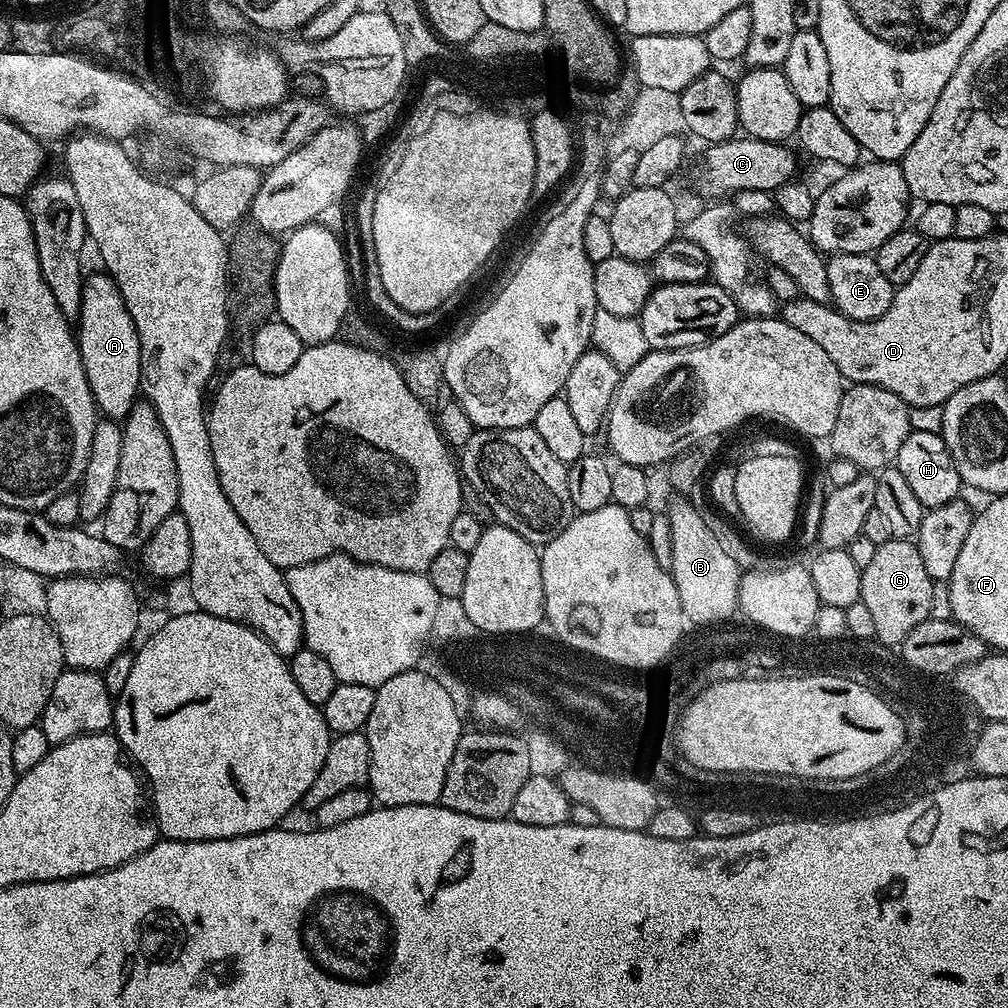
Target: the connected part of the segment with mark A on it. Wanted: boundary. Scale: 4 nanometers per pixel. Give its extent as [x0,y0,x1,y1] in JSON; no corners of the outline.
[78,271,142,422]

